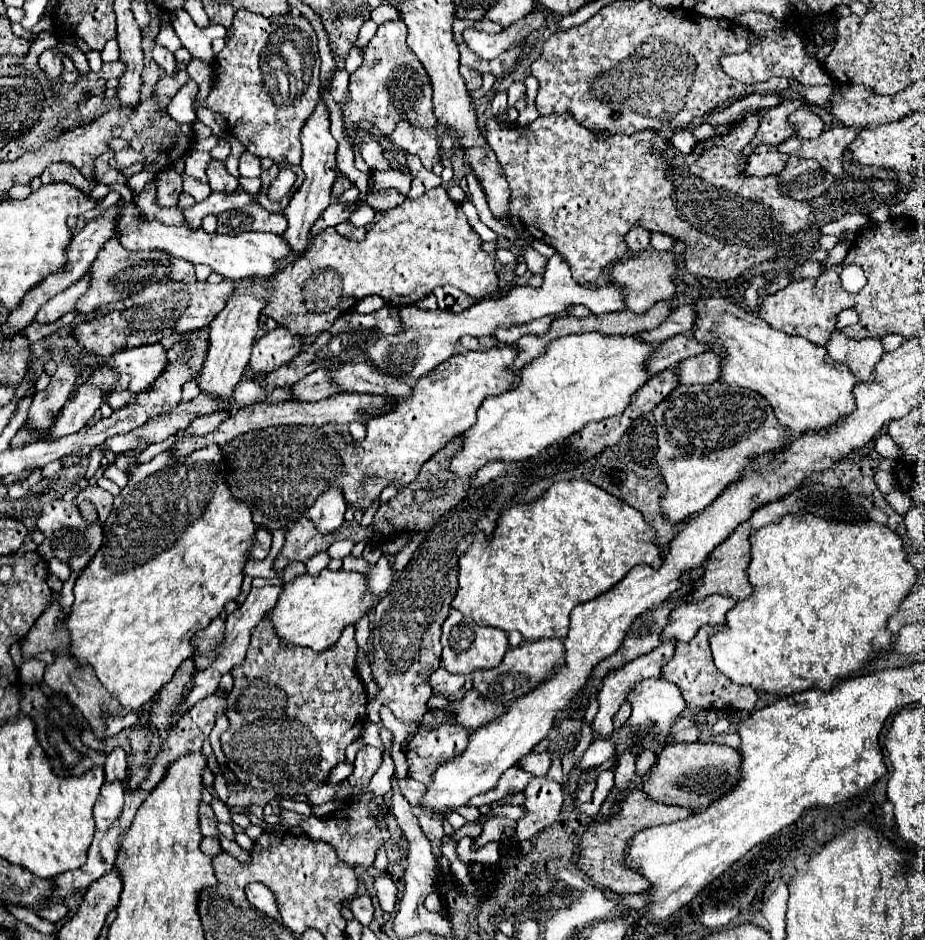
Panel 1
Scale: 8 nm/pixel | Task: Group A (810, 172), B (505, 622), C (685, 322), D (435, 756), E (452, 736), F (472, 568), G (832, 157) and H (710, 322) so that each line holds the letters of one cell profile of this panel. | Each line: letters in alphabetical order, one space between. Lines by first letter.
A
B F
C
D E
G
H

